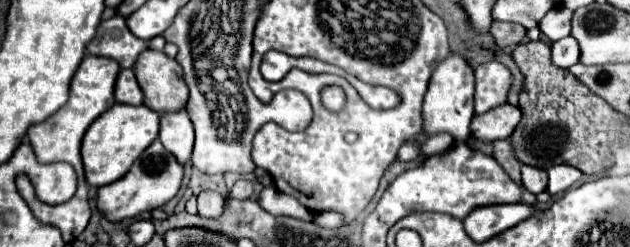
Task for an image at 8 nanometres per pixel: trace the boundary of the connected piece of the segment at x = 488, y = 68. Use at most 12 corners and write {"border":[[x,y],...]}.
{"border":[[499,62],[475,69],[475,112],[507,100],[511,72]]}

